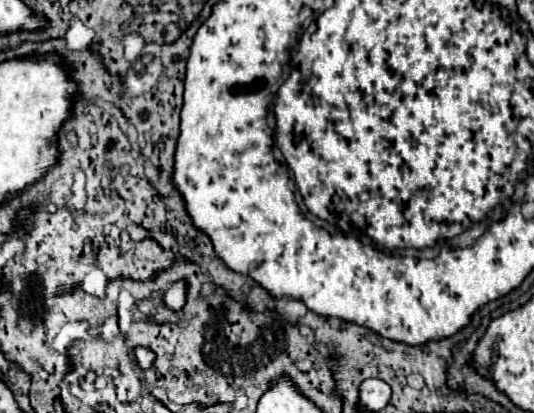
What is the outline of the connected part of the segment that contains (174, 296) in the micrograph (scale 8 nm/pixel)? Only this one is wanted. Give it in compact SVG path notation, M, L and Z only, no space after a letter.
M174 281L172 285L168 285L168 289L164 293L164 305L168 309L180 313L182 307L186 305L186 293L188 293L186 281Z

